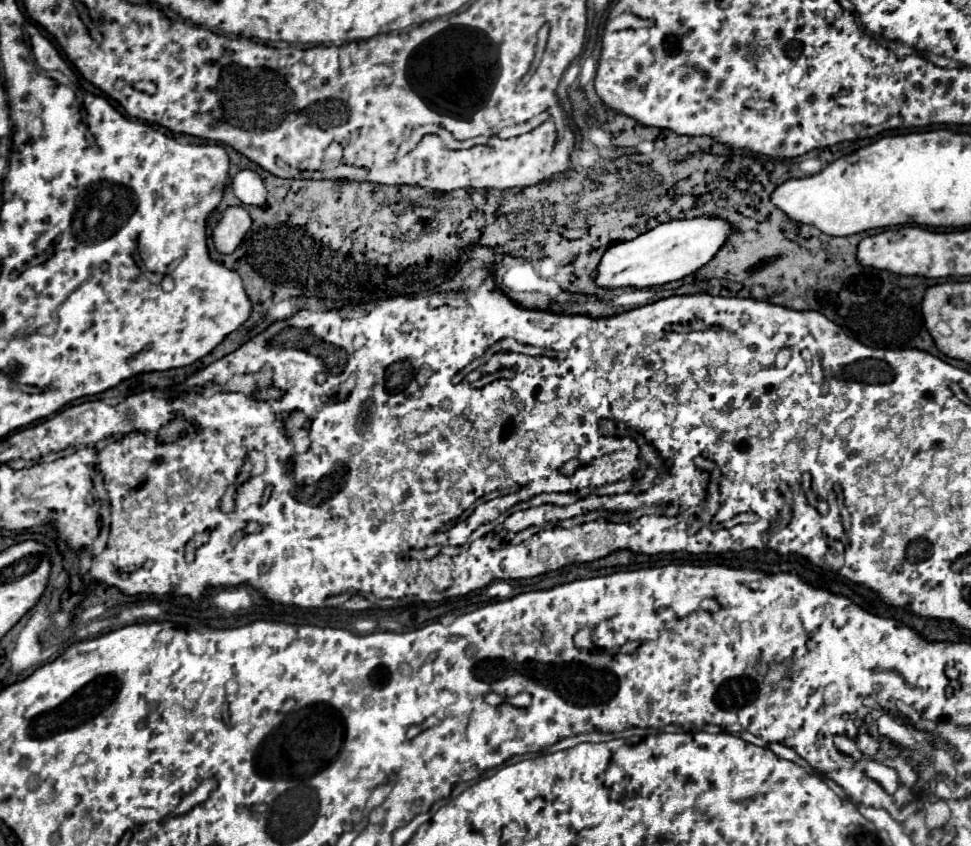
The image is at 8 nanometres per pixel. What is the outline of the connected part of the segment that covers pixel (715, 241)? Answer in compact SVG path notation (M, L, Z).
M712 217L662 223L632 241L612 245L602 255L596 267L594 283L602 289L618 289L618 287L644 289L684 279L686 275L694 273L716 255L716 249L724 245L724 237L728 237L728 225L724 225L724 221L712 221Z

